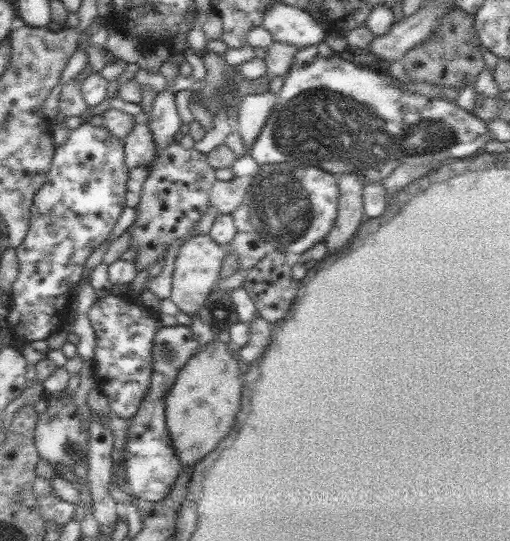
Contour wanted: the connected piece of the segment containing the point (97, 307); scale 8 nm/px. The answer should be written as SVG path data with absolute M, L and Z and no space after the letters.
M112 292L94 303L88 311L88 319L97 339L93 357L95 379L100 381L103 395L108 397L111 413L129 420L138 412L152 382L152 346L160 320L148 308L133 305L128 296L116 297Z

